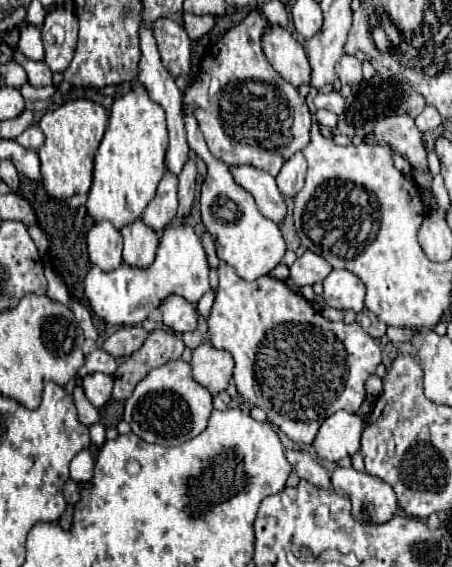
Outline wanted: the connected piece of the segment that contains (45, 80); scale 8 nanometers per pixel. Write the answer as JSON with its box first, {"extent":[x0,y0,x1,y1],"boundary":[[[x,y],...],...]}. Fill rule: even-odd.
{"extent":[22,60,52,88],"boundary":[[[22,60],[22,66],[28,74],[28,84],[40,88],[40,86],[52,86],[52,70],[44,66],[44,62],[34,60]]]}

